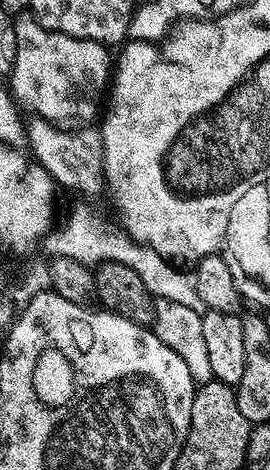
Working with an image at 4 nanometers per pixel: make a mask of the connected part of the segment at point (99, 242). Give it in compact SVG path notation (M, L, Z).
M79 199L79 202L68 211L63 225L56 224L48 232L45 244L47 244L49 254L76 260L77 263L88 267L98 266L104 261L125 263L125 267L133 267L133 271L137 271L137 275L141 275L141 283L145 283L152 298L173 299L173 303L181 303L198 313L204 312L201 295L197 295L195 278L190 272L182 273L179 270L182 268L178 264L168 261L166 257L153 251L150 245L143 245L140 241L133 240L122 228L114 229L113 226L107 225L106 219L98 217L83 201L86 200Z

